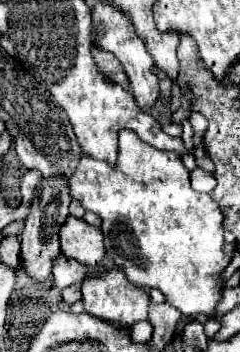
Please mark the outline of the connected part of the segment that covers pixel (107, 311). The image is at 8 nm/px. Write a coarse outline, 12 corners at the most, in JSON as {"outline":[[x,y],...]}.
{"outline":[[120,268],[88,276],[84,310],[118,326],[146,320],[150,296]]}

